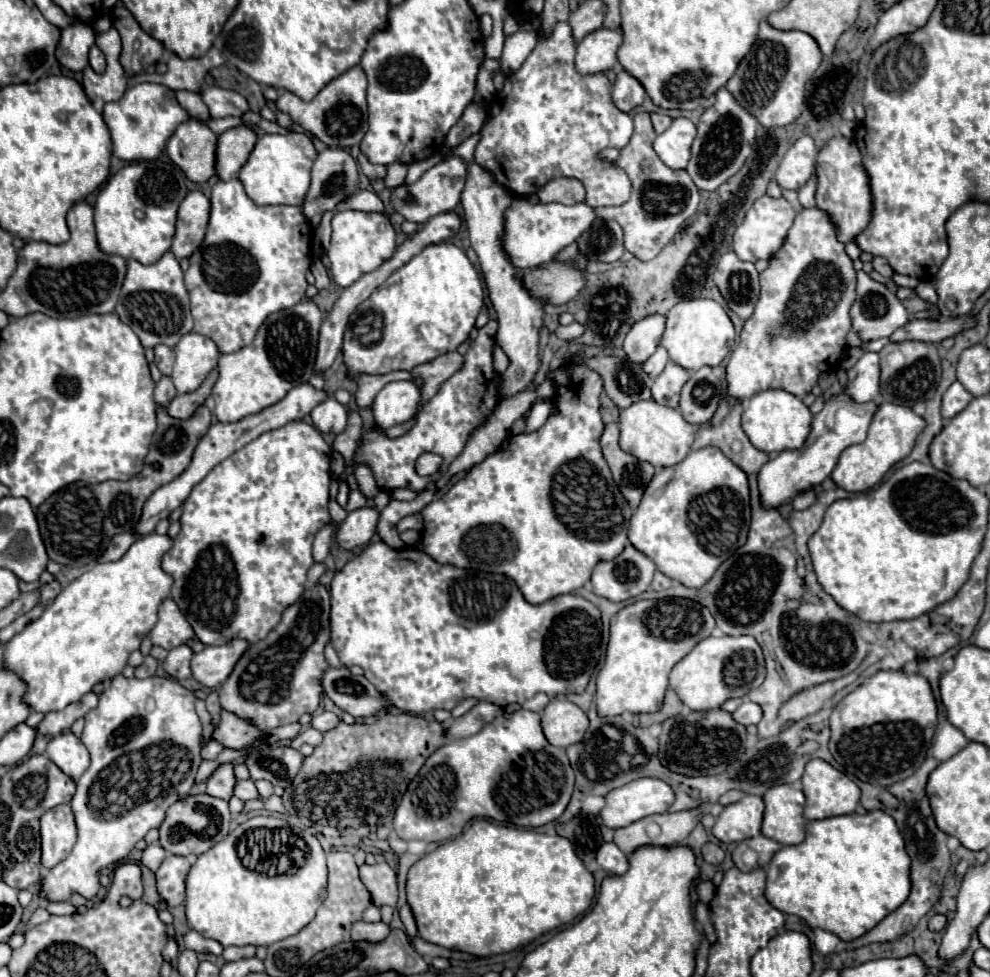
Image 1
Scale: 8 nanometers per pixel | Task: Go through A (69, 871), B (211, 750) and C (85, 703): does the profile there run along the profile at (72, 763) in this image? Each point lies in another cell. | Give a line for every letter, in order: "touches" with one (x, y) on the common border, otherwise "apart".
A: touches (89, 757)
B: apart
C: touches (60, 733)

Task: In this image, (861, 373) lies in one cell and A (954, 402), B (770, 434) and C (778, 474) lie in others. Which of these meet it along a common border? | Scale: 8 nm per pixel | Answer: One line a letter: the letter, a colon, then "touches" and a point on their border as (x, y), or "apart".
A: apart
B: apart
C: touches (855, 399)

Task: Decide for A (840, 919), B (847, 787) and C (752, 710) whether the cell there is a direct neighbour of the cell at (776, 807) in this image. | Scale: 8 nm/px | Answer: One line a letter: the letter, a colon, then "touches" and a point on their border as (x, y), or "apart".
A: touches (802, 840)
B: touches (804, 803)
C: apart

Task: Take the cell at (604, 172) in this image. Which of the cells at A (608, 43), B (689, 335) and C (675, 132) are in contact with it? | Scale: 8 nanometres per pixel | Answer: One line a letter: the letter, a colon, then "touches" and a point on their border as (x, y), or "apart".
A: touches (579, 71)
B: apart
C: apart

